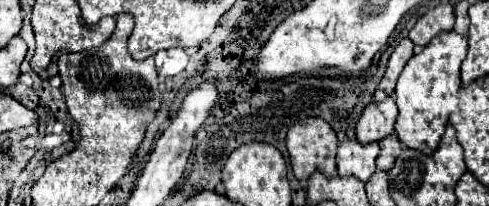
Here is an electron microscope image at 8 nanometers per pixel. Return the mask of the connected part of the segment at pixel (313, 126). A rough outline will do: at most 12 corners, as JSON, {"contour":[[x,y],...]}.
{"contour":[[314,116],[292,124],[294,176],[336,174],[336,132]]}

